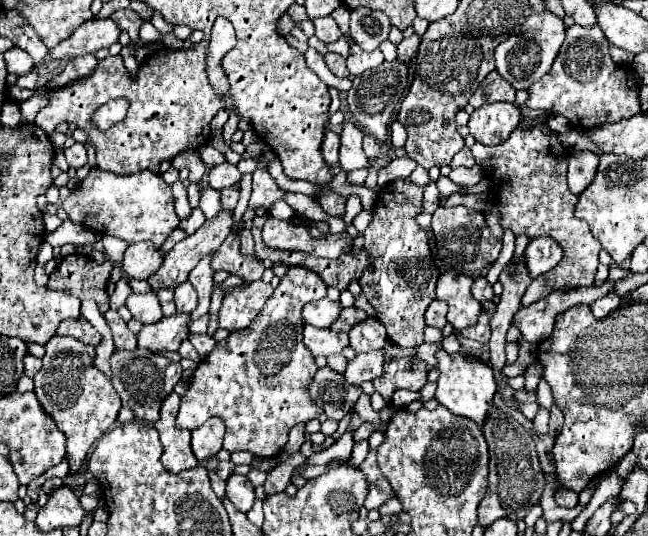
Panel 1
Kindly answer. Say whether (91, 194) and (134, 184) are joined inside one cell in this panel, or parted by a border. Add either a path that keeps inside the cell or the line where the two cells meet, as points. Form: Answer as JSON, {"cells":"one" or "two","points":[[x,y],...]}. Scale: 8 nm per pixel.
{"cells":"one","points":[[112,194]]}

